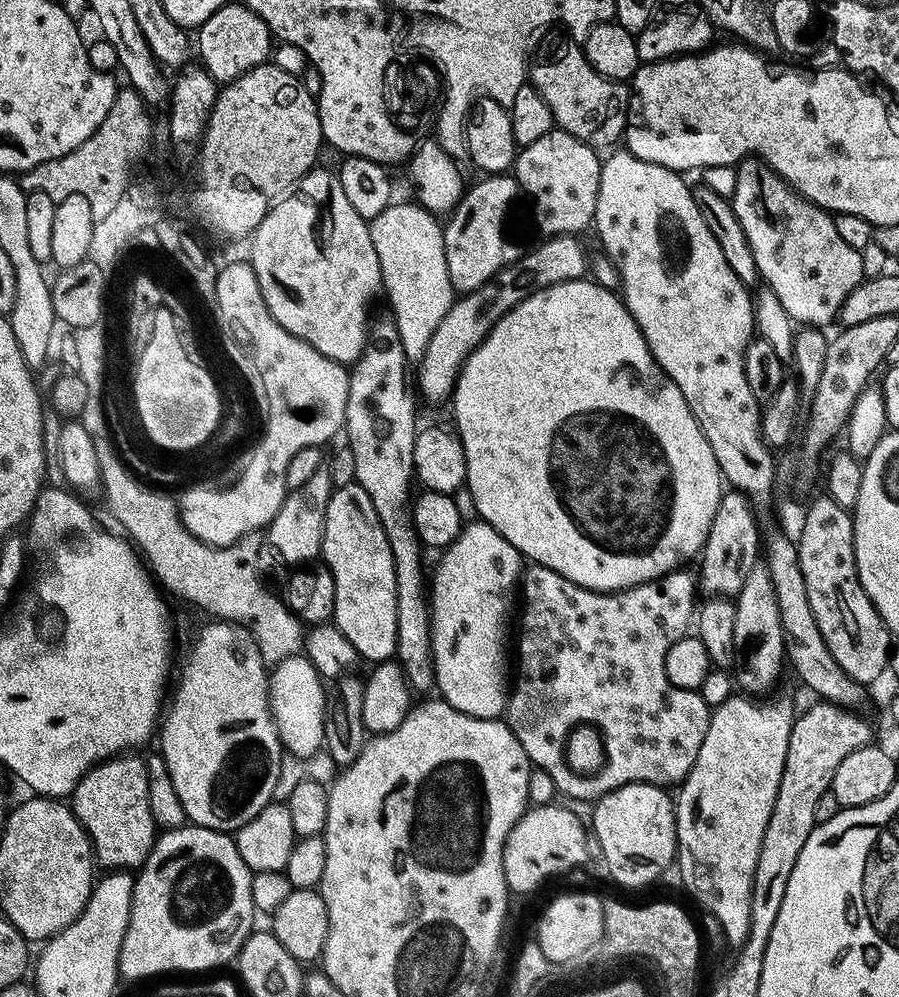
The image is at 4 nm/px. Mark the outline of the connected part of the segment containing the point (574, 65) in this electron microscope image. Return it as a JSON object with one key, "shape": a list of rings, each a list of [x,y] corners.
{"shape":[[[576,44],[562,49],[553,60],[548,60],[545,64],[533,63],[530,68],[531,87],[536,89],[546,106],[550,106],[555,127],[566,134],[574,134],[574,138],[597,150],[608,150],[619,145],[630,124],[629,85],[619,84],[608,76],[611,75],[593,68],[585,49]]]}

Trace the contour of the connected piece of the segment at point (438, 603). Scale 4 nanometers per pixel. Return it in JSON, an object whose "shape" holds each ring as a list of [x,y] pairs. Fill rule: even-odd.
{"shape":[[[483,522],[475,523],[465,523],[456,541],[439,553],[436,600],[434,596],[430,608],[432,657],[436,667],[436,688],[445,702],[459,712],[494,720],[505,715],[510,695],[510,676],[504,673],[504,623],[508,620],[514,589],[522,576],[522,557],[497,528]]]}

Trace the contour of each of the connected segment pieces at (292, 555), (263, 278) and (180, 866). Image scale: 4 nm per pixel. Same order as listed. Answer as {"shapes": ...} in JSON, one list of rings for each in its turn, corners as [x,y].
{"shapes":[[[[322,467],[318,470],[318,474],[314,474],[302,486],[291,489],[285,495],[278,514],[274,514],[266,529],[268,544],[282,563],[304,564],[307,560],[317,559],[320,556],[320,547],[324,541],[326,506],[333,491],[328,469]]],[[[313,167],[312,171],[307,172],[301,178],[300,183],[296,185],[293,191],[287,193],[287,195],[273,204],[272,209],[266,214],[264,221],[252,233],[250,243],[252,243],[252,256],[250,255],[252,269],[258,278],[258,286],[262,290],[262,298],[266,302],[270,314],[278,322],[278,326],[290,330],[290,334],[302,338],[307,344],[314,346],[314,350],[318,350],[318,354],[322,354],[334,362],[345,366],[355,364],[357,358],[364,353],[364,349],[369,347],[370,344],[370,339],[368,340],[368,332],[370,336],[370,324],[368,328],[368,303],[375,298],[376,292],[378,296],[382,288],[382,281],[380,279],[380,263],[378,262],[377,251],[370,238],[369,221],[361,218],[358,210],[354,210],[354,206],[350,206],[346,194],[342,191],[342,182],[339,175],[327,167]]],[[[185,826],[182,828],[169,828],[161,831],[152,843],[152,849],[142,867],[135,873],[132,885],[132,913],[128,919],[128,929],[124,932],[124,941],[120,947],[120,959],[118,961],[118,972],[121,977],[128,980],[144,980],[147,976],[156,976],[159,972],[208,972],[220,970],[223,964],[228,964],[237,959],[240,947],[246,942],[246,938],[252,935],[254,925],[252,919],[258,916],[252,897],[252,869],[242,862],[242,854],[238,854],[235,839],[227,832],[215,832],[213,828],[198,828]]]]}

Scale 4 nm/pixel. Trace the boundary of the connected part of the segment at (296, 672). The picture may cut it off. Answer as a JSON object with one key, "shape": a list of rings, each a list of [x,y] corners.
{"shape":[[[301,654],[296,656],[288,656],[285,660],[281,661],[279,664],[275,665],[274,671],[270,676],[270,699],[272,702],[272,717],[276,719],[276,729],[280,735],[280,743],[283,744],[285,753],[289,756],[296,757],[313,757],[315,754],[321,751],[322,745],[324,743],[324,706],[326,703],[326,692],[324,696],[324,684],[325,681],[322,679],[319,672],[316,671],[315,666],[313,666],[311,660],[308,659],[307,655]]]}

